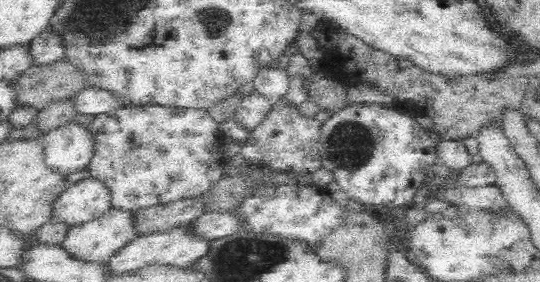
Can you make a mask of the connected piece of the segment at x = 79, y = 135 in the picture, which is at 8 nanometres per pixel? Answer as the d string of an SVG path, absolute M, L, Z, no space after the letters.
M72 120L42 136L45 163L60 174L85 170L94 156L94 137L87 125Z

